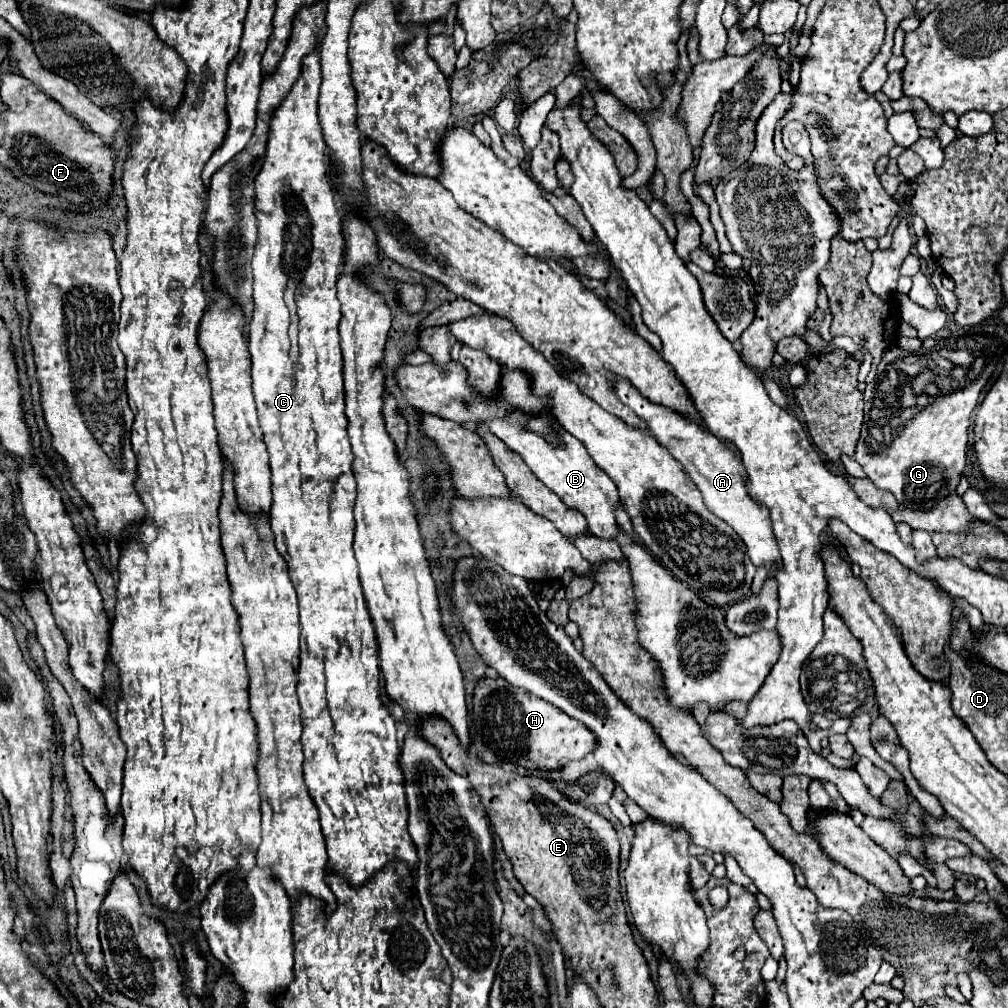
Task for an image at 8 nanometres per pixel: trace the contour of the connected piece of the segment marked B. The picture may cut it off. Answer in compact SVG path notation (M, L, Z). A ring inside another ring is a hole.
M516 412L506 420L490 420L488 426L490 426L492 434L496 434L510 450L514 450L516 454L522 456L522 460L536 474L536 478L540 482L544 482L568 508L584 514L588 532L592 536L598 536L604 540L616 540L618 530L620 530L616 516L614 516L614 510L620 506L620 496L618 496L616 484L594 464L594 460L586 452L584 444L580 444L580 440L570 436L560 424L556 424L556 432L562 436L564 446L554 448L546 440L542 440L542 436L526 432L524 422L526 422L526 416Z

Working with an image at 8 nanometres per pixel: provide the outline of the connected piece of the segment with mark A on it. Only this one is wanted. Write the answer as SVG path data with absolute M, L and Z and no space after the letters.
M616 378L616 394L622 404L632 408L650 428L650 434L664 446L668 452L684 464L684 470L694 480L698 490L704 494L704 502L710 512L714 512L720 520L732 526L732 530L744 540L748 548L748 556L756 568L764 568L770 578L774 578L782 570L780 552L770 528L770 518L766 512L766 506L756 502L746 488L746 470L742 464L738 464L738 454L728 444L720 442L716 436L712 436L708 430L700 428L698 424L686 420L678 412L670 412L664 406L658 406L646 398L640 396L640 392L630 386L624 378Z

